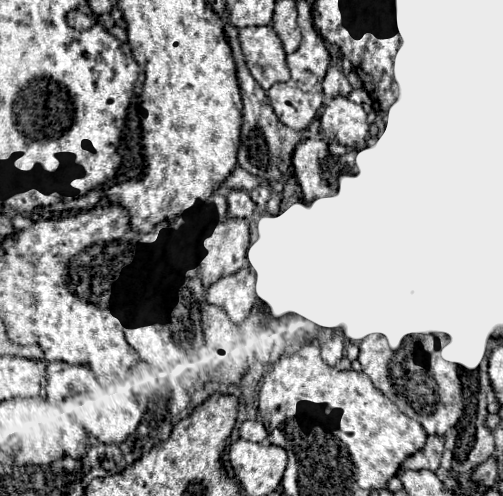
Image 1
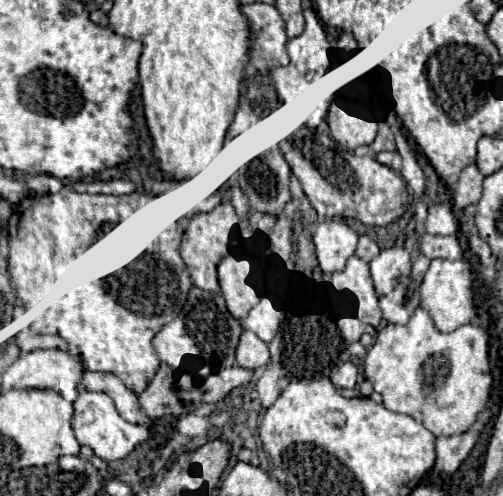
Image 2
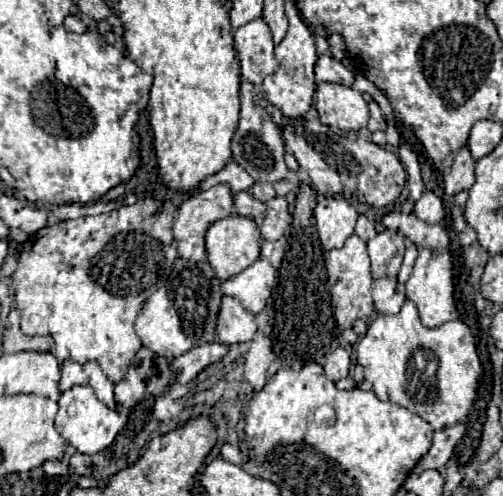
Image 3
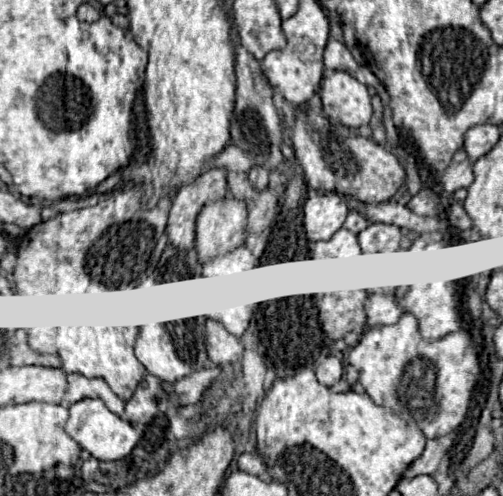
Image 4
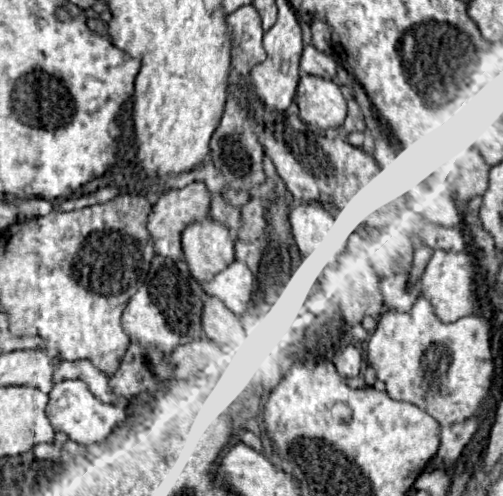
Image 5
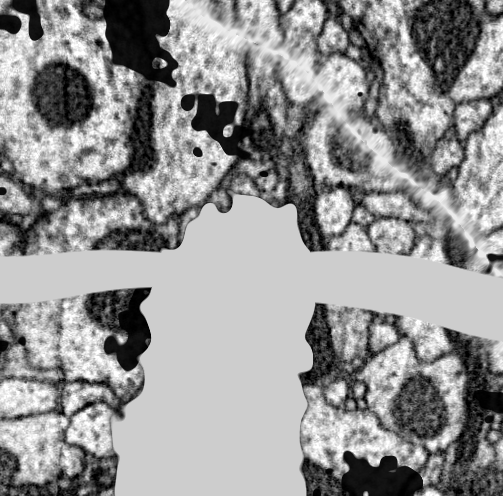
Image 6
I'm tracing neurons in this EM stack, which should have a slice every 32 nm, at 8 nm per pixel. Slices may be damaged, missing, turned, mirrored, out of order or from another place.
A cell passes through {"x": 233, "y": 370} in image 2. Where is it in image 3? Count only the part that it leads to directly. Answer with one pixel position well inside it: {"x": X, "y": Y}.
{"x": 187, "y": 368}

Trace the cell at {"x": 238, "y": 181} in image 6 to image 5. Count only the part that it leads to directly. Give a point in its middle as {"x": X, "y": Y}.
{"x": 226, "y": 214}

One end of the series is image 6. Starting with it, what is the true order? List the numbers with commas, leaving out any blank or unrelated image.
6, 1, 4, 3, 5, 2

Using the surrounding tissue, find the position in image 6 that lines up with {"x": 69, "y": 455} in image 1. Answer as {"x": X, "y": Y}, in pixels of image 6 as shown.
{"x": 65, "y": 473}

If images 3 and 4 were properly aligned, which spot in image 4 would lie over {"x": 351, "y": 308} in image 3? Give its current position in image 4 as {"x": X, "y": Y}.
{"x": 341, "y": 320}

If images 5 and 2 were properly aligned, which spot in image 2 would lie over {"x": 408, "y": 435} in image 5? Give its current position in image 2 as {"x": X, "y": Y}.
{"x": 404, "y": 445}

